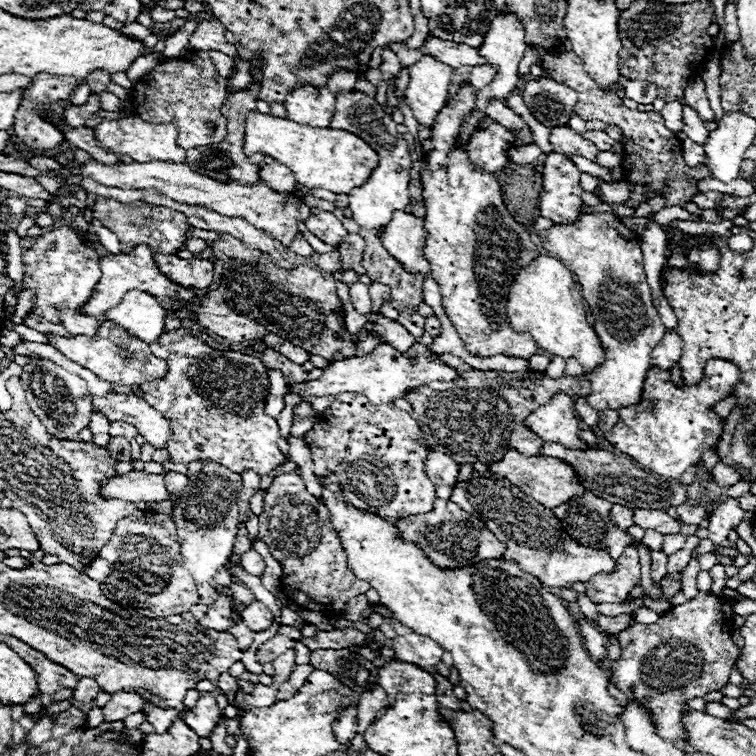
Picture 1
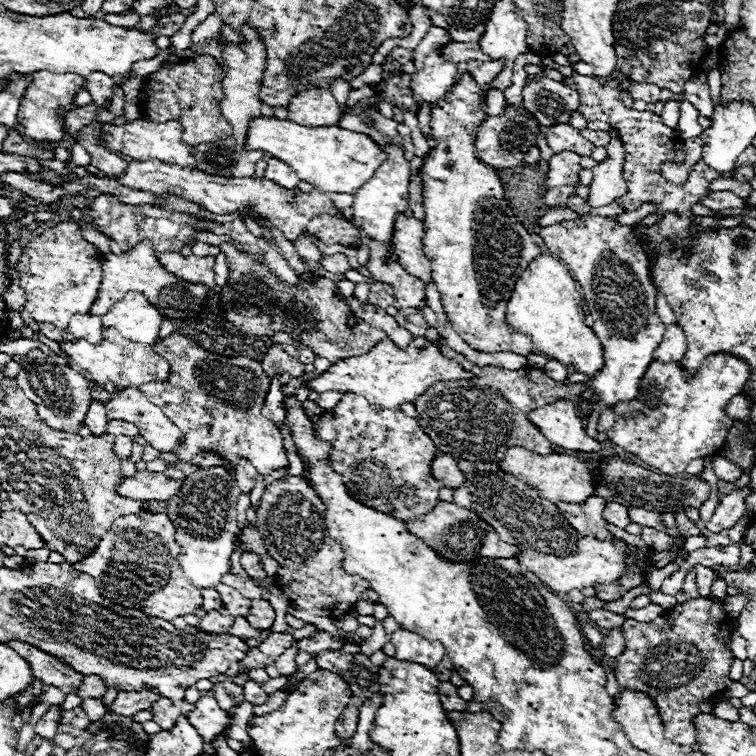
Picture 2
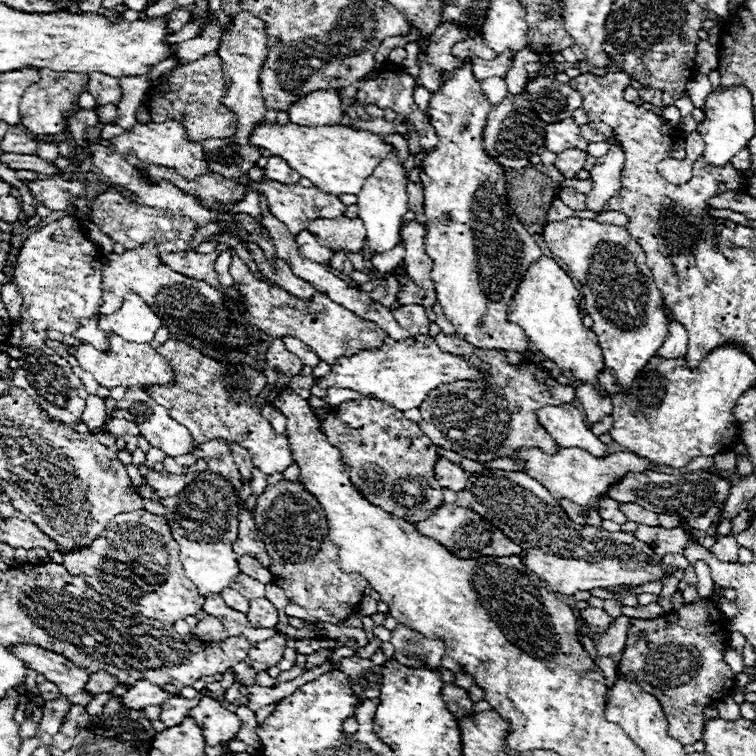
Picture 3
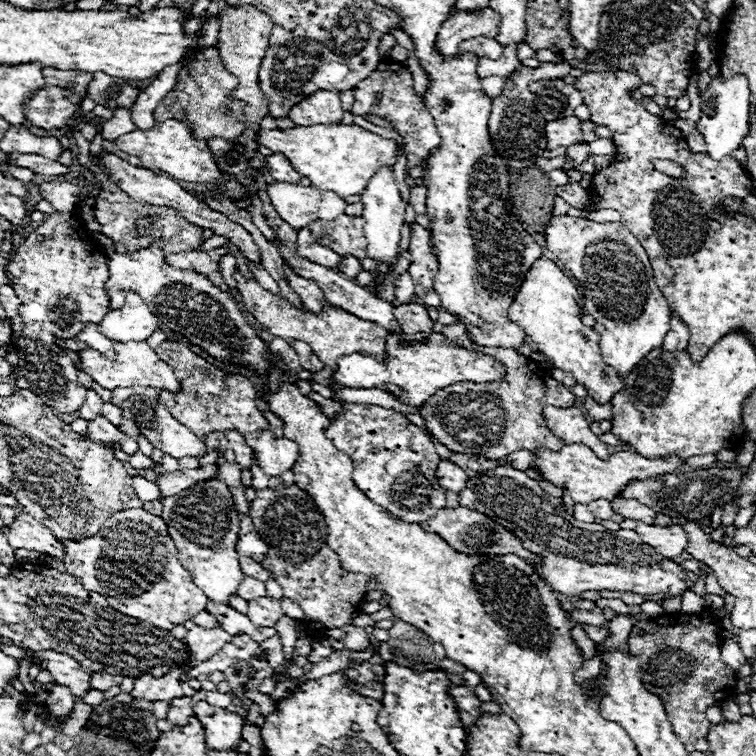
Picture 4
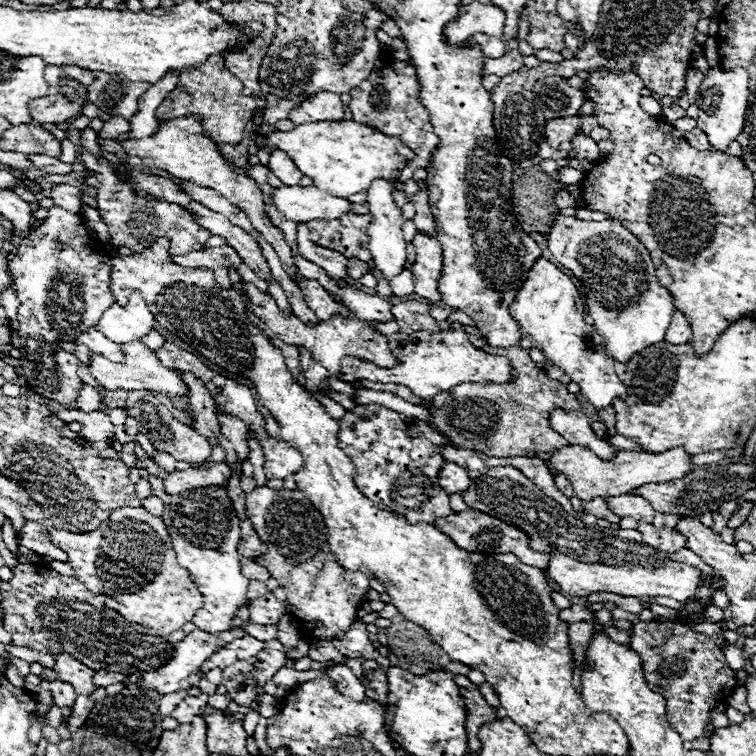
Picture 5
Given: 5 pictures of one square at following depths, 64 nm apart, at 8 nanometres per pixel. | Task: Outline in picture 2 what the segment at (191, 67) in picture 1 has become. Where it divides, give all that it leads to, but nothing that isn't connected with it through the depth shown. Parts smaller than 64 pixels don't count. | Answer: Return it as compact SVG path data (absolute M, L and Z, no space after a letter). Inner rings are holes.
M200 54L196 58L186 58L178 64L170 64L150 74L140 92L140 112L146 120L168 122L178 120L182 126L182 142L188 146L198 146L202 142L216 142L232 136L230 124L220 114L220 100L224 98L222 90L222 68L218 62Z

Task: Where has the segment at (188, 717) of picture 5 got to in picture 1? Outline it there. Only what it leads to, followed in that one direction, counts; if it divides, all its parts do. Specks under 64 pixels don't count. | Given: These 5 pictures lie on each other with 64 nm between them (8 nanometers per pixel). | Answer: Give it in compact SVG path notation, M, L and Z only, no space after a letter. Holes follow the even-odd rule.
M148 702L148 708L144 708L142 714L146 716L146 722L150 722L158 734L160 734L160 732L166 732L166 730L172 726L172 722L174 722L176 718L180 718L180 710L176 710L176 708L162 710L162 708L156 708L156 706L150 704L150 702Z

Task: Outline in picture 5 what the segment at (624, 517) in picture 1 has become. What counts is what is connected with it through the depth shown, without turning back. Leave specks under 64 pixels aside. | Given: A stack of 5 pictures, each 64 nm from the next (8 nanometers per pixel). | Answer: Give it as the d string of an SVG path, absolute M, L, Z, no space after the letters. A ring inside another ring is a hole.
M596 498L596 500L590 500L590 502L584 502L584 508L586 508L590 514L594 514L596 518L604 518L604 520L608 520L608 522L612 522L612 524L618 524L618 522L620 522L620 518L608 508L606 500Z

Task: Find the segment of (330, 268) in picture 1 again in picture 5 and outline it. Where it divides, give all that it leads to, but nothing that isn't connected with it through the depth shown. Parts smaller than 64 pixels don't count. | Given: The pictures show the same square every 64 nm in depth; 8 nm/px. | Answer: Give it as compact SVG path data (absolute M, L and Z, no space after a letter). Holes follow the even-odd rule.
M348 258L348 276L350 276L350 278L358 280L358 278L362 278L366 272L370 272L370 268L368 268L366 262L362 262L362 260L358 260L358 258Z

